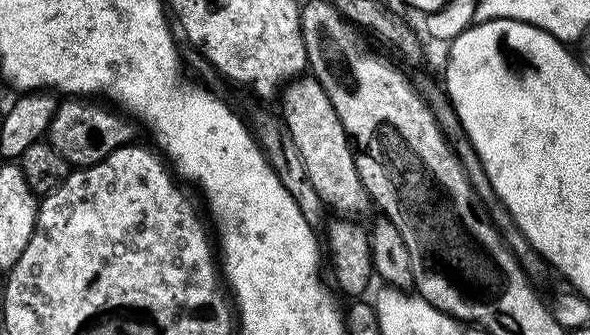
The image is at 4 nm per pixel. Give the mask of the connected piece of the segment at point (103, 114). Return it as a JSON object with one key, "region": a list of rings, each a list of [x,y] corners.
{"region":[[[68,96],[63,101],[57,105],[54,120],[50,120],[46,140],[60,153],[62,160],[68,162],[69,167],[98,164],[119,146],[127,146],[133,141],[133,123],[123,113],[84,96]]]}

